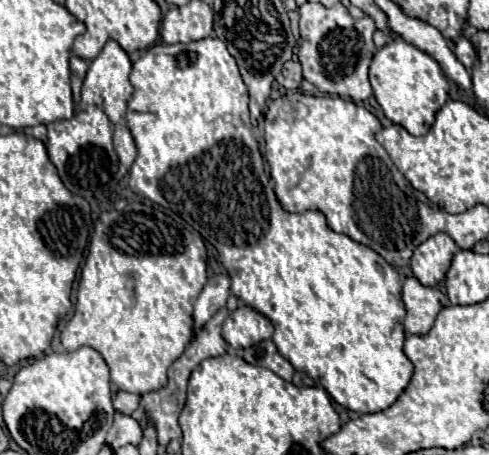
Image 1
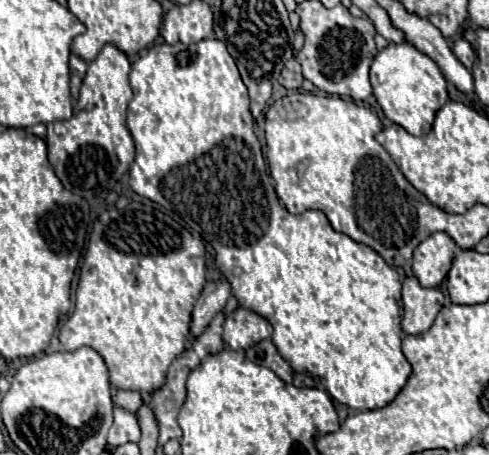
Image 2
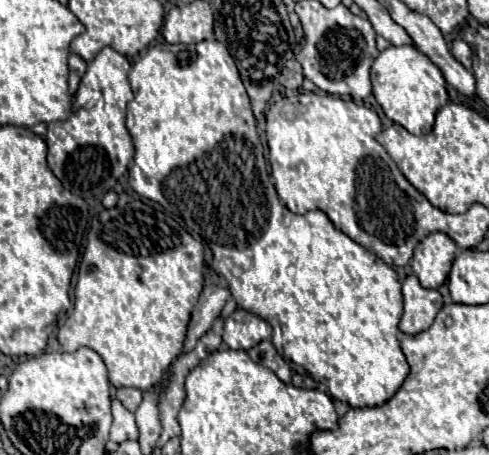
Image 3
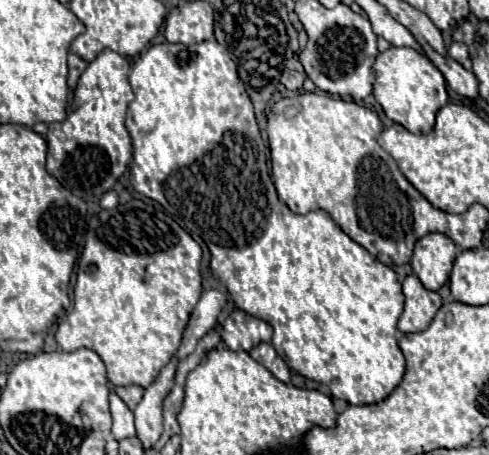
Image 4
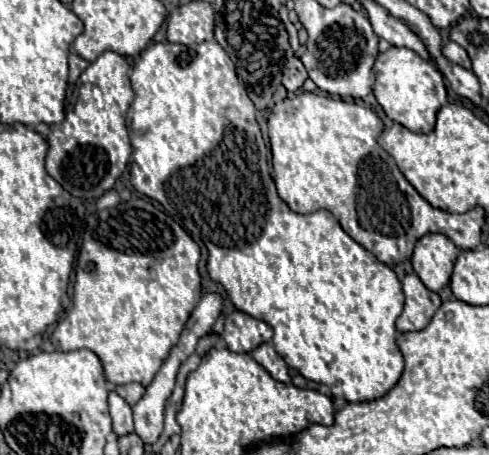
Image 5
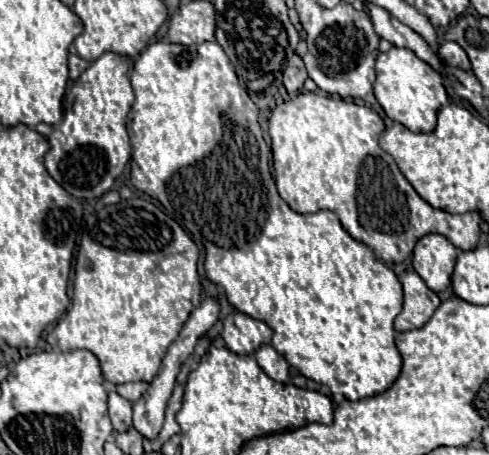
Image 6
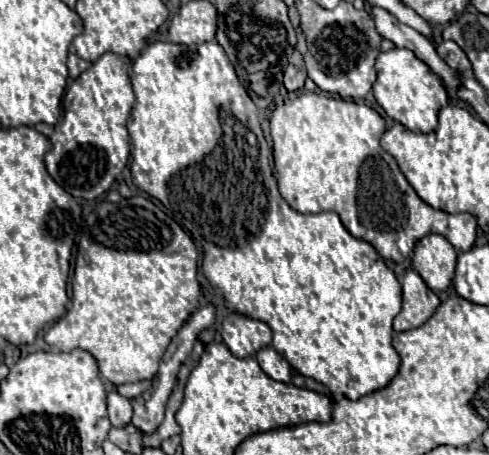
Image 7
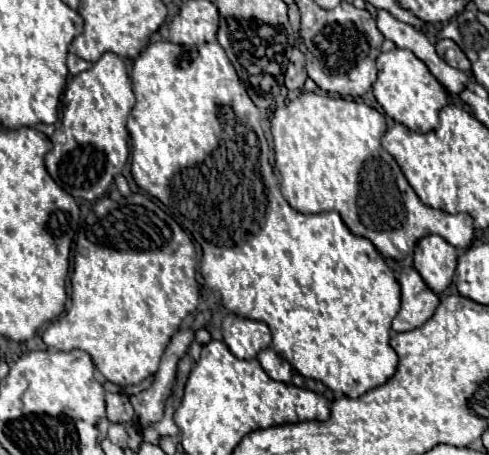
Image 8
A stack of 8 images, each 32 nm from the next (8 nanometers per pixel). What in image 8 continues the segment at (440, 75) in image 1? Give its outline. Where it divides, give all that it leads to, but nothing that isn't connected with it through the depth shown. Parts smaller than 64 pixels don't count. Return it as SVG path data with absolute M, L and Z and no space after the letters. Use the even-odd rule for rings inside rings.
M394 48L390 52L382 52L376 58L376 68L378 68L378 84L374 84L374 96L378 104L384 108L384 112L404 124L406 128L414 132L430 132L438 126L438 112L448 104L446 90L442 84L430 74L426 64L416 58L410 50L400 50Z

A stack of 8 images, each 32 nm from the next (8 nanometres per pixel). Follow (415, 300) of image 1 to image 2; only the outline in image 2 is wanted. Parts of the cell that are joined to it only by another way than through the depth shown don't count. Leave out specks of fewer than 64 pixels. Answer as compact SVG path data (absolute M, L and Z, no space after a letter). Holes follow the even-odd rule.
M410 276L402 284L404 316L402 330L406 334L422 334L432 324L440 308L444 306L444 294L436 288L422 288L416 276Z

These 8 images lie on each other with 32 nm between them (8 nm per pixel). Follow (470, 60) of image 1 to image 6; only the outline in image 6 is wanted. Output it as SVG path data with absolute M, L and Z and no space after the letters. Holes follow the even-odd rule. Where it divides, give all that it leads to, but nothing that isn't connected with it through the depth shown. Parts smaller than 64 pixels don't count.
M442 42L442 44L438 46L438 56L440 56L446 64L450 64L450 66L462 68L462 70L466 70L466 72L472 70L466 52L464 52L456 42Z

